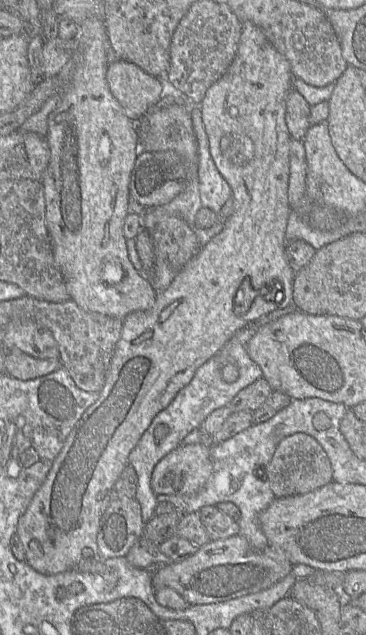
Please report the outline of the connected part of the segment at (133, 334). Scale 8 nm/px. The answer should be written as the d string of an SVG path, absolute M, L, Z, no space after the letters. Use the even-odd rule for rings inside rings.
M250 21L243 22L239 45L233 61L226 72L207 89L205 96L199 105L204 128L208 136L209 150L212 160L214 161L217 170L232 190L232 197L234 199L233 212L224 222L222 231L209 240L206 245L203 246L194 255L194 257L182 267L170 285L163 292L157 292L158 295L156 296L155 303L150 309L131 312L123 319L121 336L115 346L105 383L99 392L97 401L83 413L80 420L71 430L63 448L55 458L44 482L36 491L29 506L18 521L16 534L20 538L24 547L26 554L25 561L39 573L46 575L58 574L74 569L83 559L99 557L97 536L102 515L111 501L111 490L123 469L128 464L128 456L130 452L149 427L154 417L166 408L178 392L192 380L196 370L206 363L211 357L217 354L227 341L235 334L244 329L250 323L258 320L260 317L278 308L284 308L292 304L293 282L296 272L288 264L284 252L287 244L285 232L288 218L292 211L288 201L288 181L290 171L289 154L292 138L289 134L285 121L286 97L288 92L293 88L292 81L293 76L287 59L275 49L259 27ZM266 285L268 285L268 292L274 297L274 300L269 301L267 300L267 296L265 294L264 296L262 295Z

